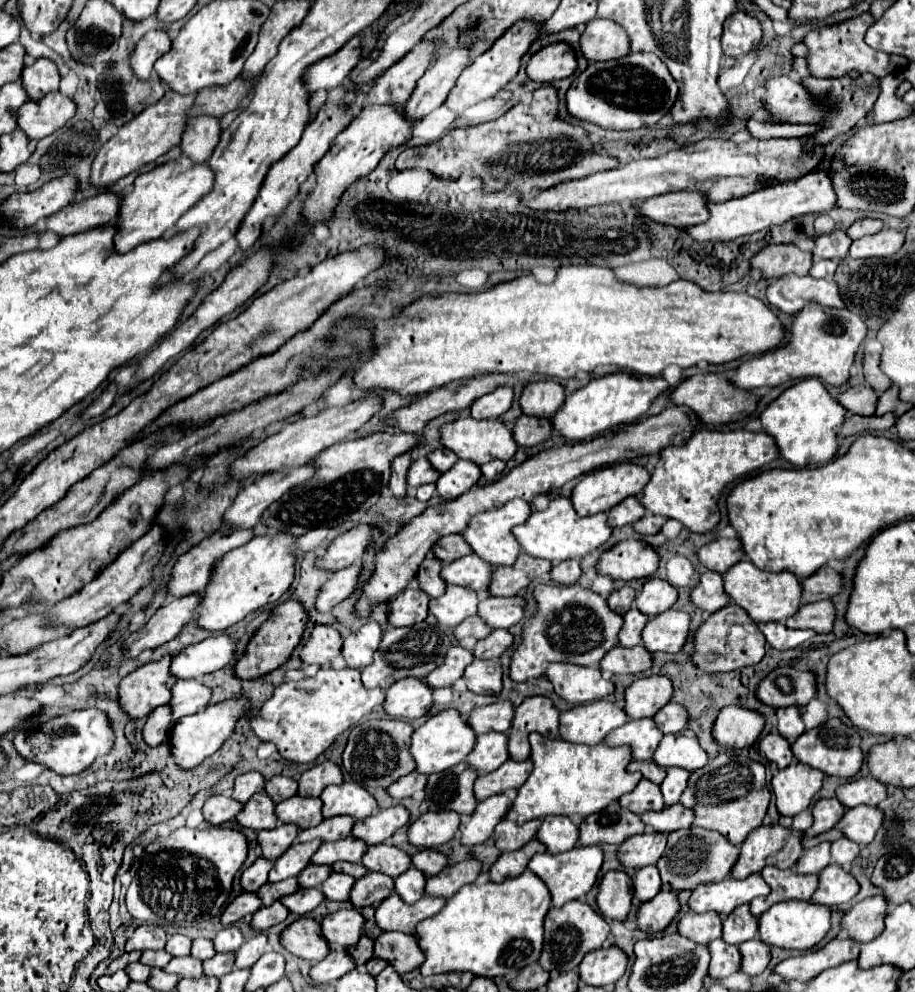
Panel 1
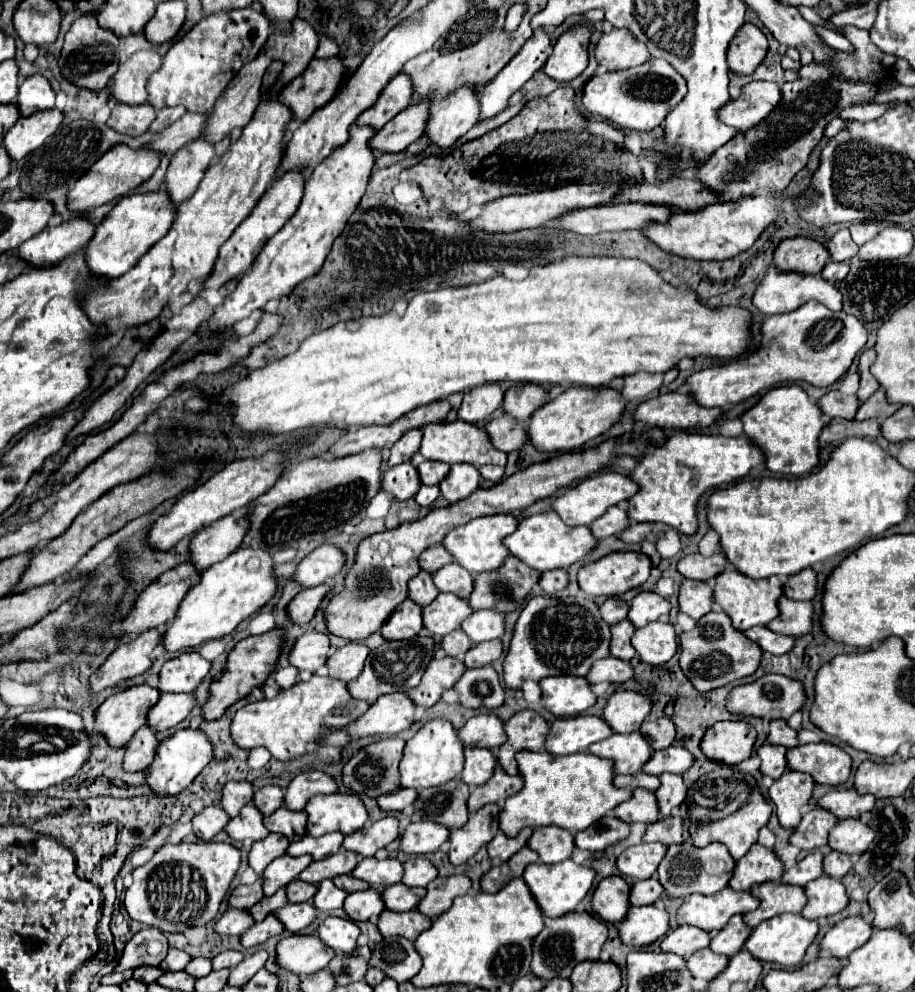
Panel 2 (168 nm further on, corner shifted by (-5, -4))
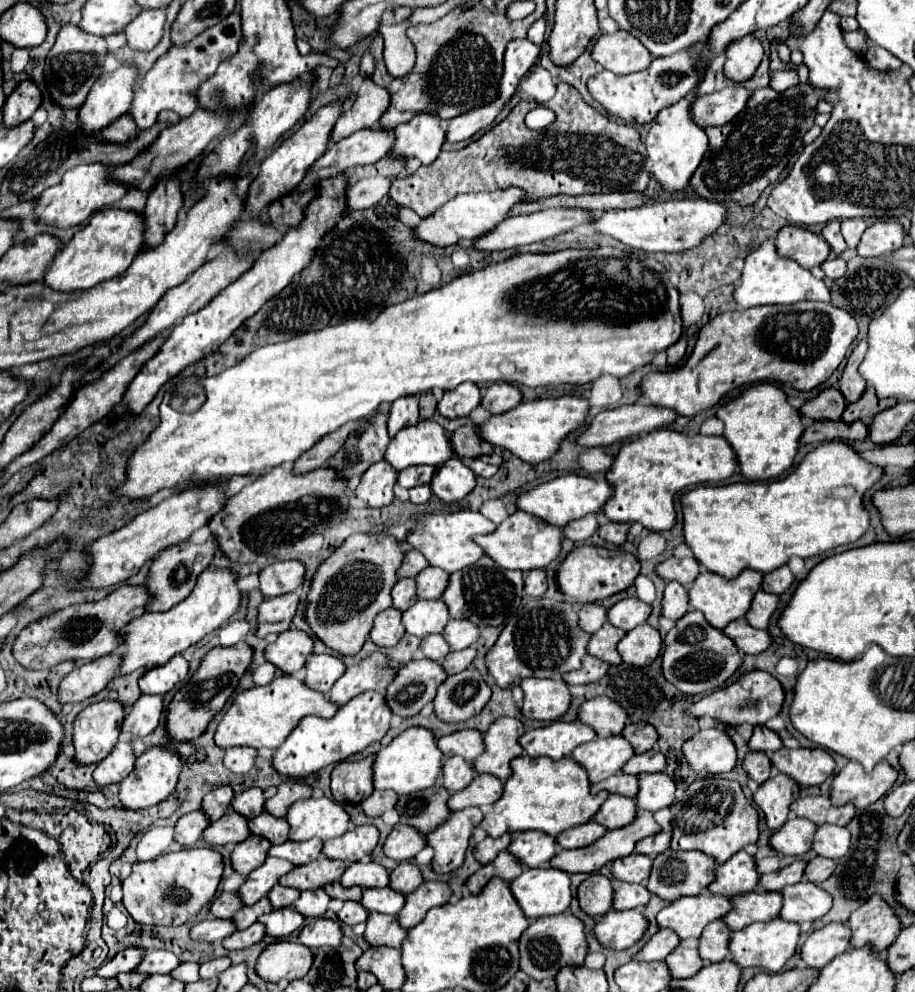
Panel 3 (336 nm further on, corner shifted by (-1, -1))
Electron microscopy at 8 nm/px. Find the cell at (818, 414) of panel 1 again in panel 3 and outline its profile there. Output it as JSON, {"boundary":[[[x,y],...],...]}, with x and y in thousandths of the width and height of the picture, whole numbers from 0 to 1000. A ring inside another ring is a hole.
{"boundary":[[[827,387],[814,393],[808,401],[799,403],[784,413],[784,419],[792,425],[790,440],[801,450],[810,478],[819,484],[851,482],[860,476],[873,456],[873,444],[878,440],[878,423],[871,413],[860,405],[854,391],[845,387]]]}

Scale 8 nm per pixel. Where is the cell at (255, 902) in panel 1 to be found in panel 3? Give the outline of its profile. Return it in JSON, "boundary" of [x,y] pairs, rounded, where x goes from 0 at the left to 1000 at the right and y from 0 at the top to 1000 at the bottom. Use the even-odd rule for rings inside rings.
{"boundary":[[[226,925],[217,931],[213,931],[209,935],[209,946],[215,948],[226,948],[226,950],[235,950],[235,948],[244,948],[248,944],[252,944],[255,940],[259,940],[259,933],[255,931],[255,927],[237,927],[237,925]]]}

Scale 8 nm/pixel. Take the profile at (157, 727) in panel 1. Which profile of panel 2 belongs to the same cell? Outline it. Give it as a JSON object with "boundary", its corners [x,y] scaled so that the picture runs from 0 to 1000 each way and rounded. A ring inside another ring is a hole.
{"boundary":[[[154,733],[143,747],[139,749],[139,757],[134,763],[134,777],[158,777],[163,769],[167,767],[169,755],[172,755],[172,741],[165,733]]]}

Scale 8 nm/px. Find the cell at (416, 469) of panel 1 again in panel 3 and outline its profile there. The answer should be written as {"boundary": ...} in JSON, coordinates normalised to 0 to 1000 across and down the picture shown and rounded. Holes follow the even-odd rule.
{"boundary":[[[421,464],[412,466],[395,480],[388,500],[410,512],[423,510],[432,502],[430,492],[434,488],[434,480],[436,480],[436,476],[425,466],[421,466]]]}

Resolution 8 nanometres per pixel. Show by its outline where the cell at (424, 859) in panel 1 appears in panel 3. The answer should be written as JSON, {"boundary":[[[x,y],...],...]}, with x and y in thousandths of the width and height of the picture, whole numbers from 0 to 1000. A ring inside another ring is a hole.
{"boundary":[[[438,869],[430,879],[427,879],[427,889],[425,895],[438,899],[438,901],[449,901],[462,891],[460,877],[451,869]]]}

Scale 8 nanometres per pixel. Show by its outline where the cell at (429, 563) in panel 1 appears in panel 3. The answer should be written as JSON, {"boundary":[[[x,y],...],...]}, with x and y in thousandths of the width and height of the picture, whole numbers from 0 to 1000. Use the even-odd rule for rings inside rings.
{"boundary":[[[436,583],[427,601],[430,601],[430,613],[443,617],[443,613],[449,613],[456,607],[454,585],[451,583]]]}

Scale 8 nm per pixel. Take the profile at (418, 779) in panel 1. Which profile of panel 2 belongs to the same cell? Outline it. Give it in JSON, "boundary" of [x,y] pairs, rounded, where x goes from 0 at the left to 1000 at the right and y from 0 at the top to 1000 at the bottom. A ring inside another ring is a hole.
{"boundary":[[[436,793],[430,799],[421,799],[421,801],[412,803],[412,811],[414,811],[416,818],[425,820],[425,818],[438,818],[438,816],[443,816],[445,811],[451,809],[451,805],[456,805],[456,797]]]}

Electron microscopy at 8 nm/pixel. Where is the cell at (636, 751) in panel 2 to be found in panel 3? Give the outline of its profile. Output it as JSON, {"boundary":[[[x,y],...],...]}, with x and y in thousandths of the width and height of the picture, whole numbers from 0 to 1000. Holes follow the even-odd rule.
{"boundary":[[[679,740],[666,744],[650,744],[644,750],[631,752],[624,760],[624,764],[642,776],[648,790],[670,780],[677,780],[683,768],[692,762],[692,752]]]}

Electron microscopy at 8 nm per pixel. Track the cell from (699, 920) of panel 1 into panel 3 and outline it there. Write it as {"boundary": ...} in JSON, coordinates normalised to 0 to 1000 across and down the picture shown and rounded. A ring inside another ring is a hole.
{"boundary":[[[722,935],[716,944],[711,944],[694,968],[727,968],[740,952],[744,952],[744,946],[733,935]]]}

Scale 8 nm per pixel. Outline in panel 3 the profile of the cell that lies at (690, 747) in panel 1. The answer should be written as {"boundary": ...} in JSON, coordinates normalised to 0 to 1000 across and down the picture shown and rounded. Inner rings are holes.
{"boundary":[[[709,756],[705,760],[696,760],[692,762],[681,778],[683,780],[703,780],[703,778],[725,778],[727,776],[727,762],[722,762],[722,758]]]}

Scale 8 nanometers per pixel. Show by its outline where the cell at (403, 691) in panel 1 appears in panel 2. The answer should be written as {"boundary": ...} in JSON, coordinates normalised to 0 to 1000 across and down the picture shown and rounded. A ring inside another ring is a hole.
{"boundary":[[[427,699],[427,701],[416,701],[412,707],[403,711],[403,715],[386,729],[381,729],[375,735],[364,735],[360,737],[355,733],[351,741],[351,749],[357,749],[360,741],[366,737],[377,737],[381,747],[390,747],[397,743],[408,743],[408,741],[421,741],[430,743],[445,733],[449,733],[454,721],[451,709],[447,709],[447,703],[443,699]]]}

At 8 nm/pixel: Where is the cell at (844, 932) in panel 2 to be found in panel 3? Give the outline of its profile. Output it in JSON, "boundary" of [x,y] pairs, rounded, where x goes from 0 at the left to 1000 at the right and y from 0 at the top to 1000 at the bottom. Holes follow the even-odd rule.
{"boundary":[[[908,929],[891,938],[875,956],[875,966],[886,976],[899,976],[930,954],[928,933],[921,929]]]}

